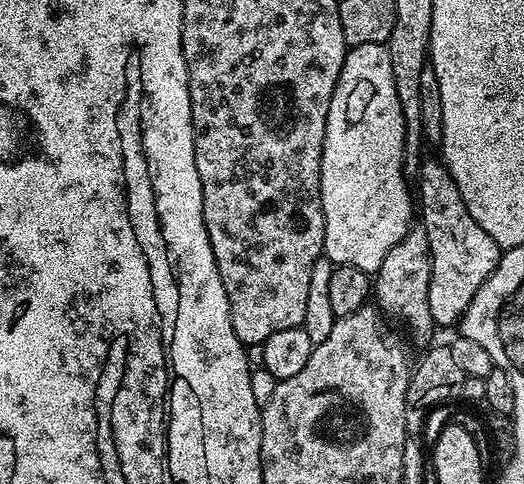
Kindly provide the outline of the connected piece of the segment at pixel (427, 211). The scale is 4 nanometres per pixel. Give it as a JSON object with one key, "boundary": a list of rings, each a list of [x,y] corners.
{"boundary":[[[422,158],[421,169],[415,176],[415,195],[419,200],[419,222],[427,229],[429,242],[429,260],[431,261],[431,281],[427,301],[431,305],[431,317],[438,328],[460,324],[461,314],[471,305],[471,297],[479,293],[479,285],[487,281],[487,277],[497,268],[503,249],[492,237],[489,236],[467,213],[467,205],[463,205],[463,193],[459,193],[459,185],[455,185],[455,177],[445,168],[440,158]]]}

